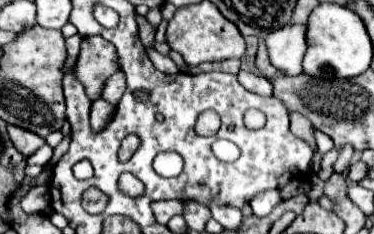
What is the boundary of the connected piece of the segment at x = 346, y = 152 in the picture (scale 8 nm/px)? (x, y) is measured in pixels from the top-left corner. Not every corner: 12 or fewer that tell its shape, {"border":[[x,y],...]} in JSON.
{"border":[[344,146],[334,165],[341,174],[350,165],[354,149]]}

